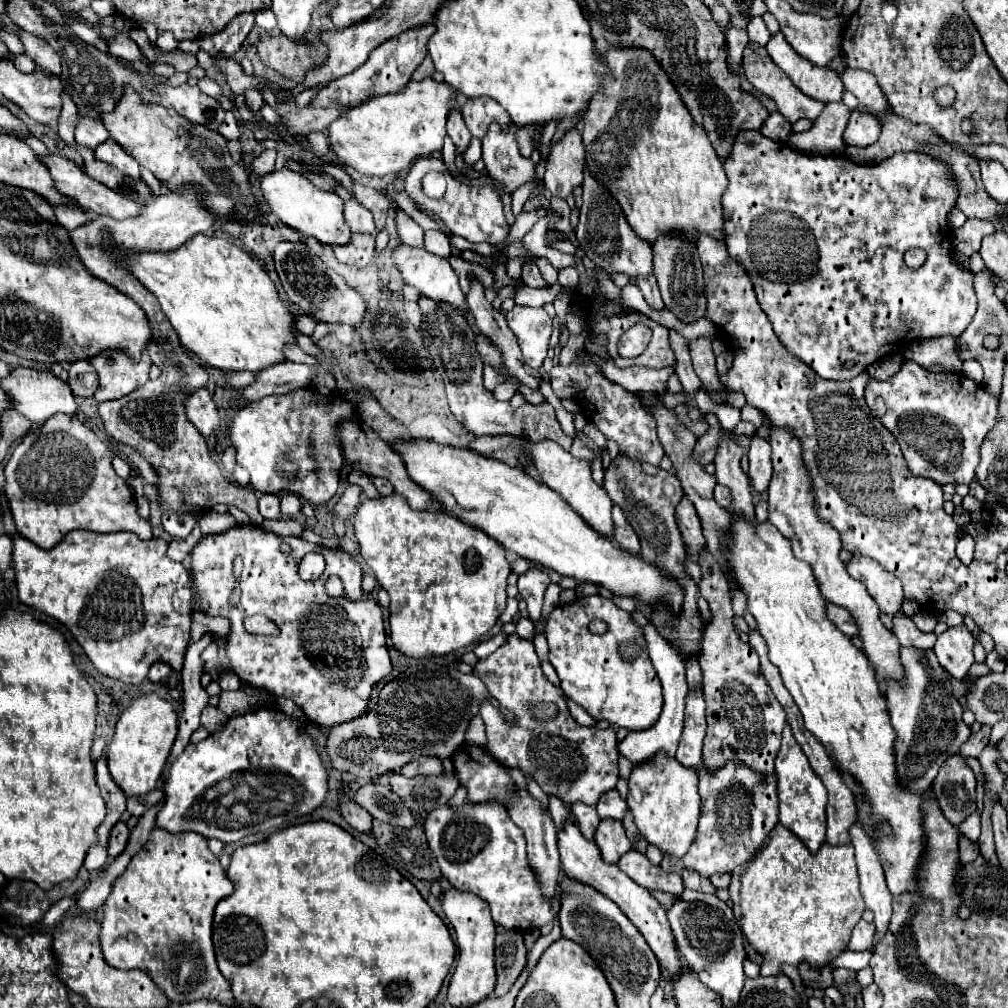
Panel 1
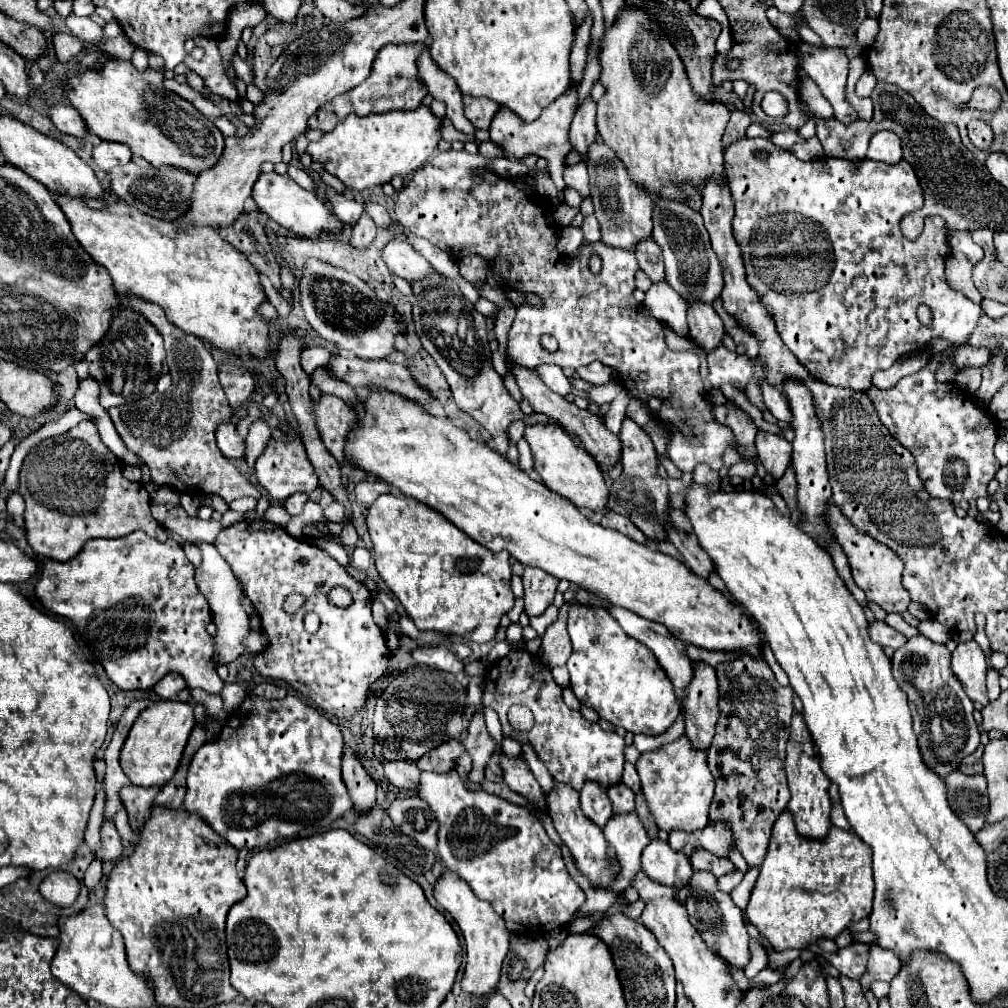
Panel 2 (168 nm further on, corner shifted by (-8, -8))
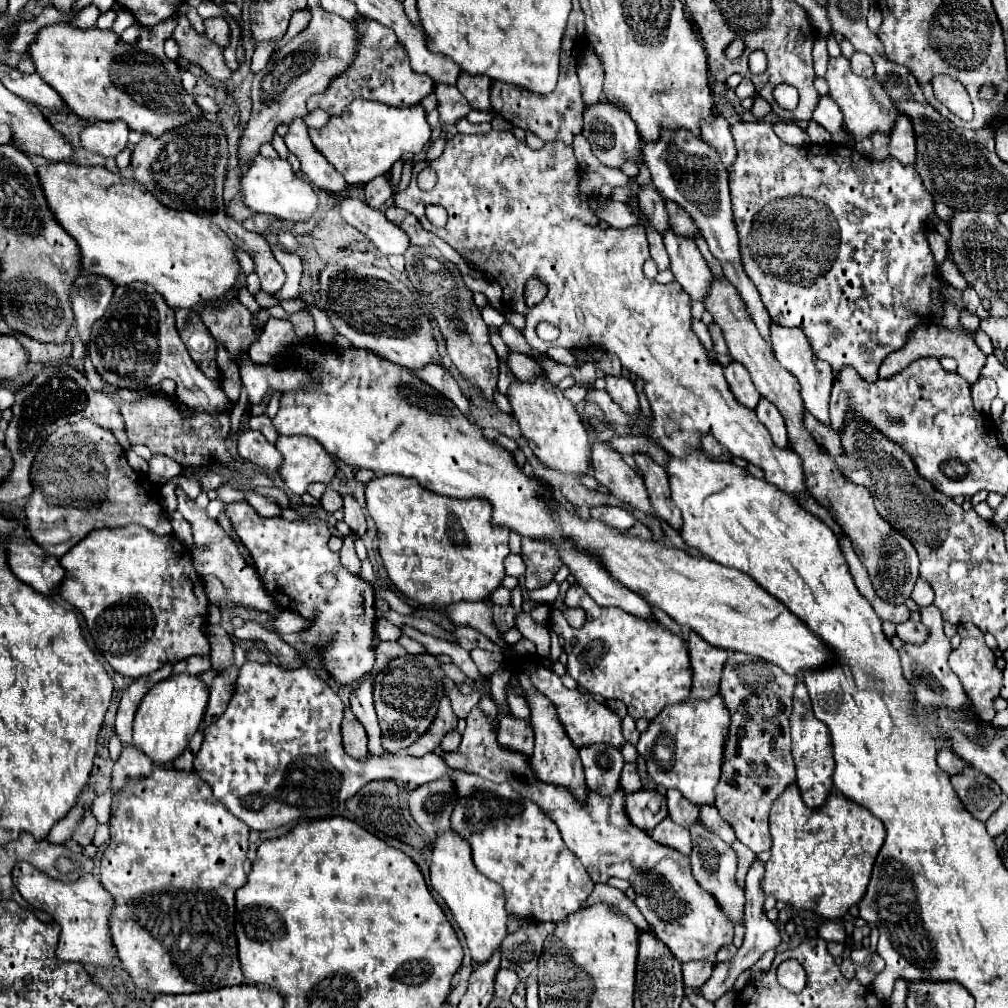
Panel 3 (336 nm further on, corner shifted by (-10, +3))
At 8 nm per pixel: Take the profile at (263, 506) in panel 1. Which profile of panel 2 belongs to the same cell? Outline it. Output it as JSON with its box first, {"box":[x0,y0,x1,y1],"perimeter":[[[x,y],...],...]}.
{"box":[281,494,307,516],"perimeter":[[[293,494],[293,496],[289,496],[287,500],[283,500],[281,506],[285,508],[285,512],[287,512],[289,516],[295,516],[295,514],[299,514],[299,512],[303,510],[305,500],[307,500],[307,494]]]}

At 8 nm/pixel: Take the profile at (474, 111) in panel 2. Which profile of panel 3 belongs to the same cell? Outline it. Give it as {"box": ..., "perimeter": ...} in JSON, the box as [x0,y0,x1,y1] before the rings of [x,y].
{"box":[457,71,491,111],"perimeter":[[[461,71],[457,79],[457,89],[463,93],[463,97],[471,103],[473,109],[477,111],[491,109],[491,101],[489,101],[491,79],[487,79],[487,75],[467,75],[465,71]]]}

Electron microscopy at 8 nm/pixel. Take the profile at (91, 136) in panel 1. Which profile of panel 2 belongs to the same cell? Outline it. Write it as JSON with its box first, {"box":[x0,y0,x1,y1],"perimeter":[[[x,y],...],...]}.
{"box":[49,104,87,140],"perimeter":[[[65,104],[53,106],[53,108],[49,108],[49,118],[57,126],[57,130],[63,134],[71,134],[81,140],[87,136],[85,120],[77,114],[77,110],[73,106],[65,106]]]}

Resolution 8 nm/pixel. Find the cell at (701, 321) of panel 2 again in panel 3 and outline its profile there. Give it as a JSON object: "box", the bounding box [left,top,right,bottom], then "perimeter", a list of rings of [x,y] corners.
{"box":[663,227,711,301],"perimeter":[[[671,227],[663,233],[663,243],[671,259],[671,271],[675,281],[691,295],[693,301],[701,301],[711,283],[711,271],[703,255],[699,253],[691,237],[679,237]]]}

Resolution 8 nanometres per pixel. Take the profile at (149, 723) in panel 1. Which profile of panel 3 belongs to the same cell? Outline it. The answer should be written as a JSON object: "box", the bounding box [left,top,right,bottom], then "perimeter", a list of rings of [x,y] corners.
{"box":[133,675,209,763],"perimeter":[[[171,675],[165,681],[155,683],[137,709],[133,723],[133,743],[157,763],[173,761],[185,751],[191,737],[199,729],[205,717],[207,701],[209,687],[199,679],[199,675]]]}

